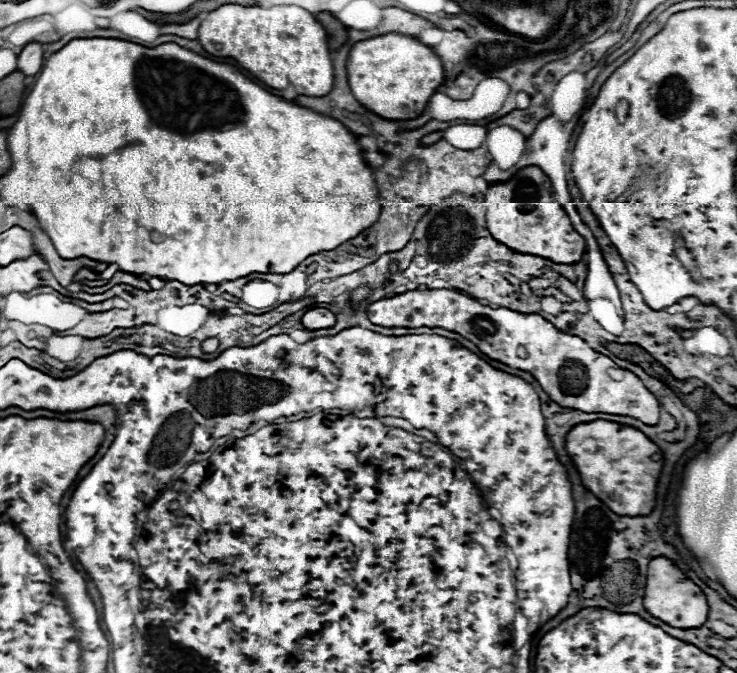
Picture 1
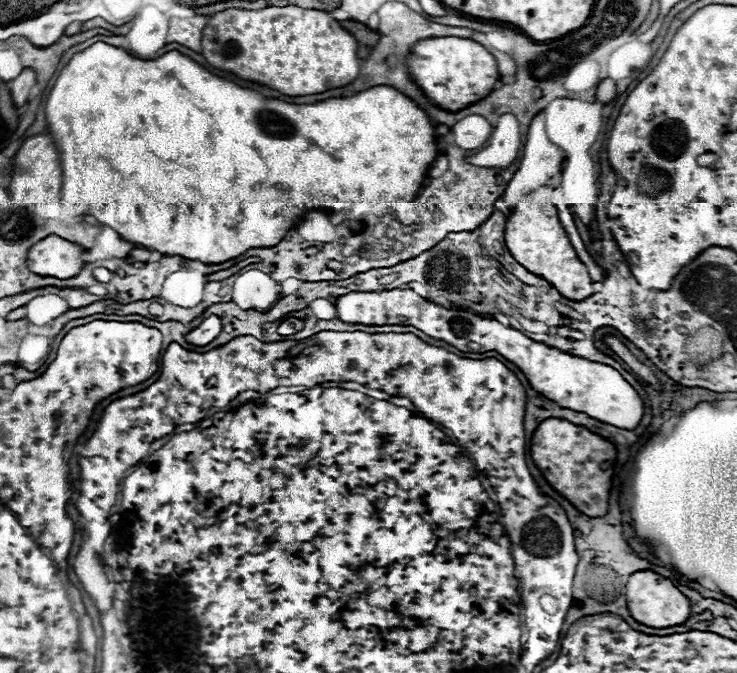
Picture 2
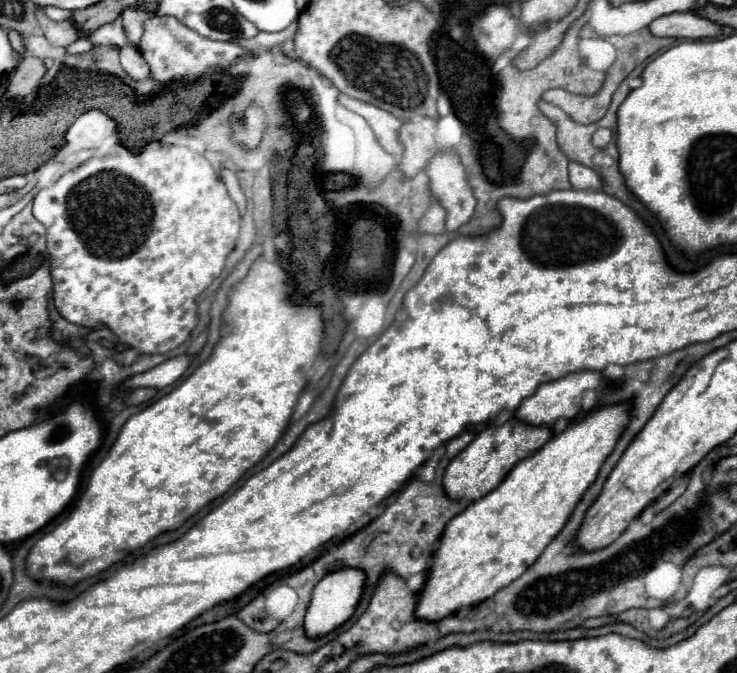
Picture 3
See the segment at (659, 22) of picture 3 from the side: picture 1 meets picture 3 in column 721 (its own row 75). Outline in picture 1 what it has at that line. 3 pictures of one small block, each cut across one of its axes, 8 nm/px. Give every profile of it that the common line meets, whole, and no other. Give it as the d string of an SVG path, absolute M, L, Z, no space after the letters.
M32 42L32 44L26 44L22 48L22 52L18 54L18 70L24 74L24 76L34 76L40 72L44 64L44 56L42 56L42 44L38 42Z

